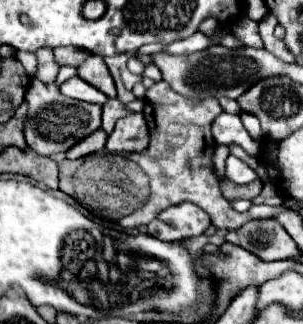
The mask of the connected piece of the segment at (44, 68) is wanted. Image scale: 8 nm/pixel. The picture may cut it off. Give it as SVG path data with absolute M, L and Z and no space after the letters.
M38 48L36 58L38 58L38 68L36 68L34 78L38 78L44 84L54 84L56 74L58 74L58 64L54 60L52 50L50 48Z

